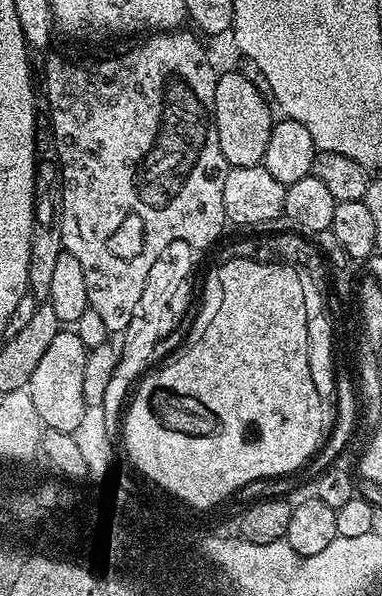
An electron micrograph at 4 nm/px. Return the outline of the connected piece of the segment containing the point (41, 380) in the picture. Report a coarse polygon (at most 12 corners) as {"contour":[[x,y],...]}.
{"contour":[[59,329],[28,384],[43,428],[84,416],[77,330]]}

